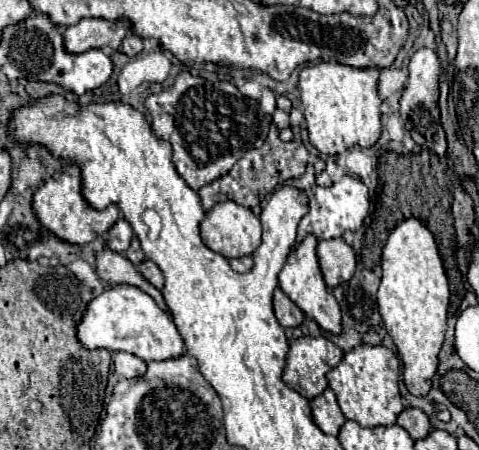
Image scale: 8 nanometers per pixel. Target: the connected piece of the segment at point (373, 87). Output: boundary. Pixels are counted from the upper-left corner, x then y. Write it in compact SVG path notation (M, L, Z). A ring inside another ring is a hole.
M322 60L314 66L304 66L298 76L300 100L304 104L304 116L308 122L310 142L322 154L340 154L350 146L370 148L376 144L382 132L380 124L380 96L378 74L374 68L352 68L336 60Z

